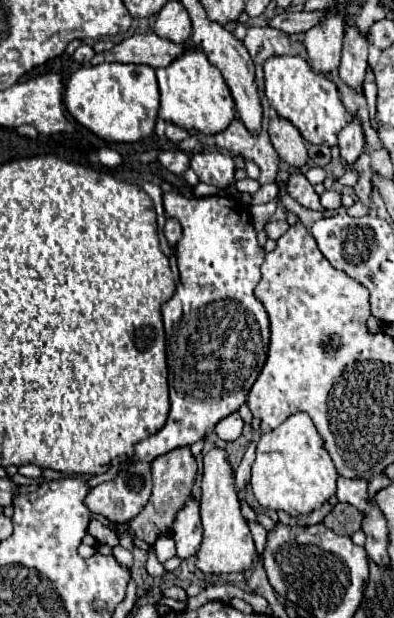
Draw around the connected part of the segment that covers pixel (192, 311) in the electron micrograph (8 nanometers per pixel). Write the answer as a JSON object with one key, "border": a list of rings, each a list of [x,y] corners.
{"border":[[[174,192],[163,193],[163,205],[166,217],[175,217],[183,229],[183,236],[175,246],[179,284],[175,288],[175,294],[163,304],[171,412],[165,426],[159,432],[135,444],[131,464],[141,460],[153,462],[157,456],[167,454],[175,448],[191,446],[193,442],[201,440],[209,430],[213,430],[219,420],[237,412],[239,406],[245,404],[253,382],[261,374],[269,348],[269,318],[263,304],[253,294],[259,282],[259,266],[265,258],[265,252],[257,244],[257,232],[253,230],[249,208],[241,202],[237,206],[237,202],[227,196],[187,199]]]}

